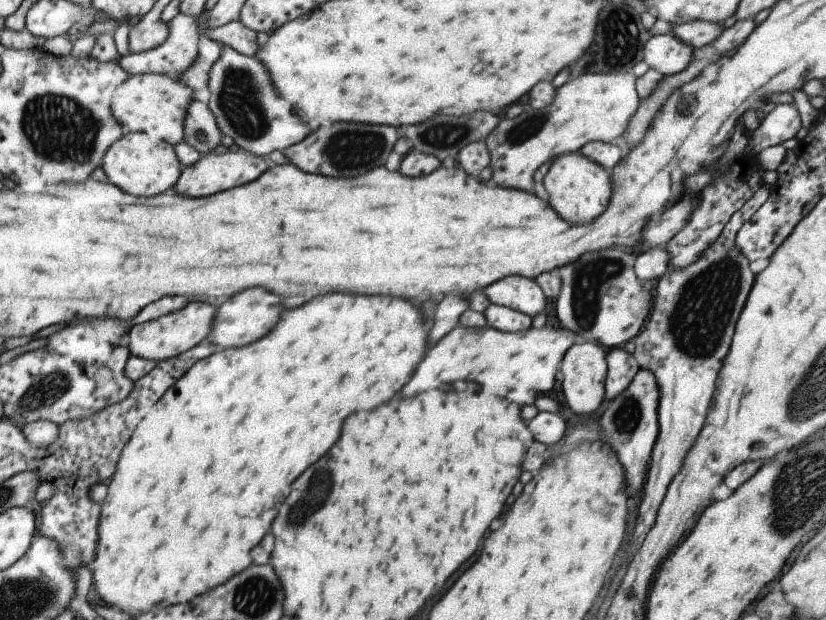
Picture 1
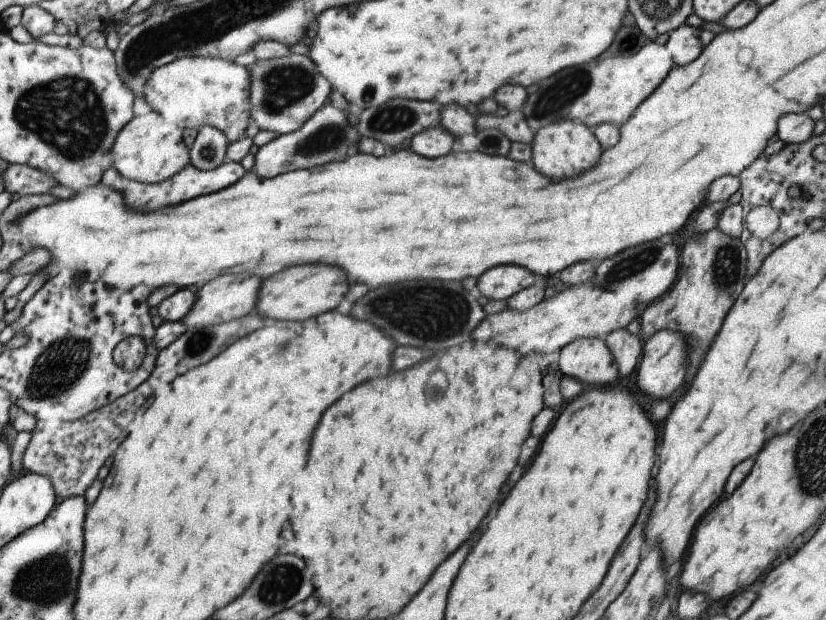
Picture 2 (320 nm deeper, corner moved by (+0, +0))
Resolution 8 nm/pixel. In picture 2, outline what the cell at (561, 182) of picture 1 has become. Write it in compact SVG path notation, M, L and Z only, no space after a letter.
M561 119L550 125L539 127L533 133L531 142L531 162L533 168L539 170L539 174L549 178L569 178L577 176L581 170L591 168L599 158L599 142L589 132L589 127L573 119Z

